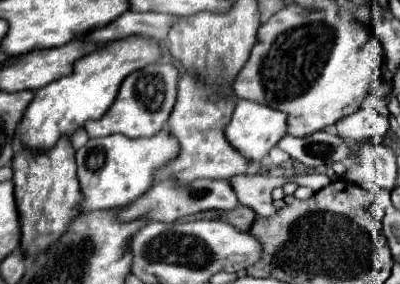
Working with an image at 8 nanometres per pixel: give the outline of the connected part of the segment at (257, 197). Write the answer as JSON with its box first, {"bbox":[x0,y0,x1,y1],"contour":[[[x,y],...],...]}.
{"bbox":[230,173,286,217],"contour":[[[262,173],[254,175],[236,175],[230,179],[232,189],[238,195],[238,201],[250,209],[256,211],[260,217],[272,217],[278,213],[274,199],[272,199],[272,189],[280,187],[286,183],[284,177],[270,177]]]}

